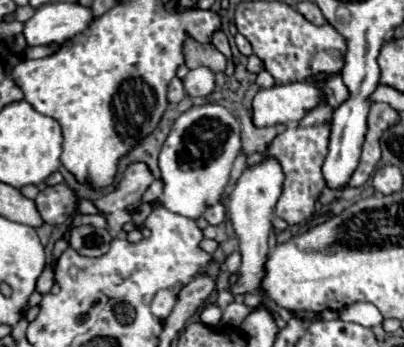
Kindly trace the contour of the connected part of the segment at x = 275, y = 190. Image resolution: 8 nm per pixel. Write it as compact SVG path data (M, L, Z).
M268 160L268 162L262 162L260 166L246 168L244 174L240 176L236 188L230 194L228 214L230 214L234 232L238 236L240 254L242 254L242 266L236 272L238 278L232 286L234 294L260 294L260 296L266 296L266 292L262 288L262 280L266 276L264 264L268 260L268 234L272 232L270 220L272 220L278 196L282 192L282 180L284 180L284 174L280 170L280 164L276 160Z

